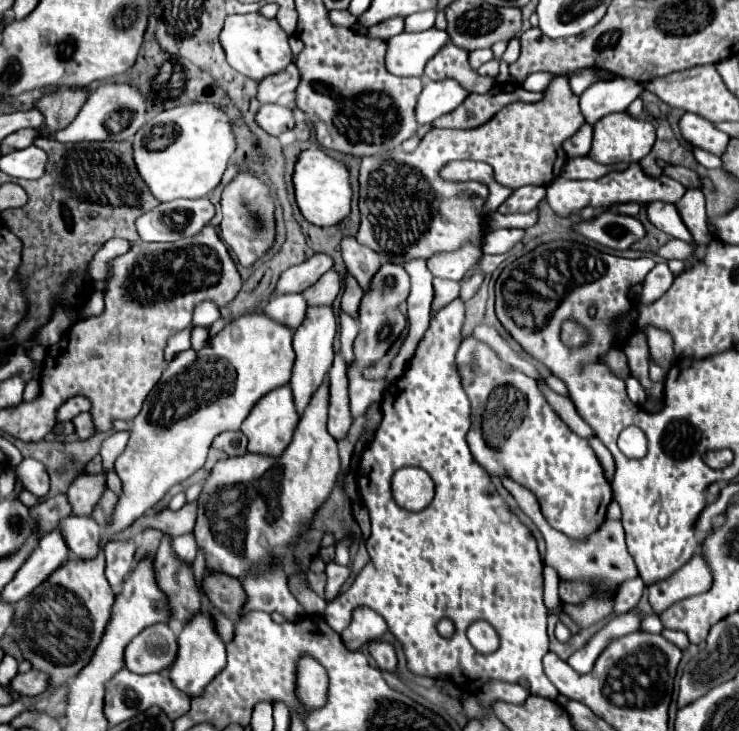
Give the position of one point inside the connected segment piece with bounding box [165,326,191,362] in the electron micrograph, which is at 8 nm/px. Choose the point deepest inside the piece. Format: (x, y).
(180, 341)

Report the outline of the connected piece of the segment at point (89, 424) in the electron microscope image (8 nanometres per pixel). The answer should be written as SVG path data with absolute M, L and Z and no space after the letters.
M89 412L79 414L79 416L73 420L73 424L75 424L75 428L77 428L77 436L79 436L81 440L87 440L87 438L91 438L93 434L97 434L95 424L93 424L93 418L91 418Z

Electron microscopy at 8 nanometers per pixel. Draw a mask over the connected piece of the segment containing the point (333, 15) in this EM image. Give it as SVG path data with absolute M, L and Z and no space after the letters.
M333 10L333 12L329 12L329 18L335 26L349 26L351 28L357 22L357 16L353 16L347 10Z

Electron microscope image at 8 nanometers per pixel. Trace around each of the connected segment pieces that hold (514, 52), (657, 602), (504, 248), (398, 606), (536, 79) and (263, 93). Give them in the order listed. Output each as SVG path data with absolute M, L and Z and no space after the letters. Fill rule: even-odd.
M513 38L513 40L509 42L509 46L507 46L507 50L505 50L505 54L503 54L501 60L507 62L507 64L513 64L517 58L519 58L519 40Z
M695 554L689 564L677 570L671 578L667 578L650 587L649 603L657 614L667 610L677 600L689 598L697 592L705 592L711 588L711 568L705 564L701 554Z
M493 230L485 236L483 252L485 254L509 252L523 238L523 234L525 234L523 230Z
M459 298L441 308L419 342L407 372L387 388L381 402L383 420L375 432L375 440L359 456L357 470L353 472L359 494L371 516L371 536L367 538L371 562L361 570L347 592L327 604L323 616L327 624L341 634L349 626L353 610L367 606L387 620L389 630L405 646L407 664L413 674L431 678L445 674L459 690L467 694L479 692L489 680L527 680L531 694L555 700L559 692L545 676L541 664L543 656L549 652L549 638L547 608L543 604L543 560L539 556L537 542L531 530L519 522L505 500L497 494L489 474L475 462L465 442L465 434L471 424L471 406L455 368L455 352L461 344L463 318L465 308ZM403 466L425 468L435 482L435 498L421 512L399 508L391 496L391 476ZM441 618L453 620L455 634L451 638L439 636L437 622ZM475 620L487 620L499 634L501 646L495 652L477 654L469 644L467 628Z
M547 72L533 73L533 76L529 76L523 86L525 89L531 92L543 92L543 88L549 84L549 80L553 78L553 74Z
M289 64L287 70L283 72L277 72L265 80L259 82L259 90L257 90L257 100L261 104L267 104L267 102L277 102L281 94L285 92L293 92L297 86L299 86L299 70L295 64Z

